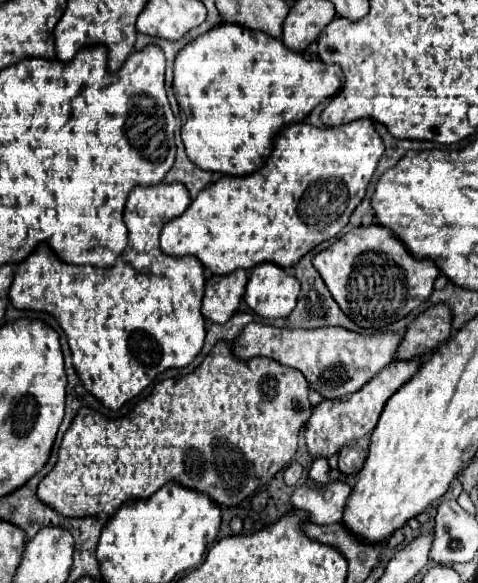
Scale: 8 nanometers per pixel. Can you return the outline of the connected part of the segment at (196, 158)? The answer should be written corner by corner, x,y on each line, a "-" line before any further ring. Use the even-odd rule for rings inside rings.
234,23
216,25
210,31
202,33
200,37
196,37
194,41
190,41
182,51
178,51
176,61
174,61
174,95
176,95
178,105
180,105
180,115
182,115
182,141
184,141
188,159
194,165
198,165
200,169
220,171
224,175
250,175
252,171
256,171
256,167
260,167
260,163
264,163
264,159
268,159
270,149
272,149
272,139
274,139
276,131
280,131
282,125
304,121
308,117
308,113
318,103
322,103
324,99
336,95
336,91
342,87
342,69
340,69
340,65
332,63
326,69
326,65
320,59
304,59
302,53
288,49
280,39
270,37
264,31
256,31
256,33
250,33
250,35
246,35
246,31
248,31
246,27
240,27
240,25
234,25

